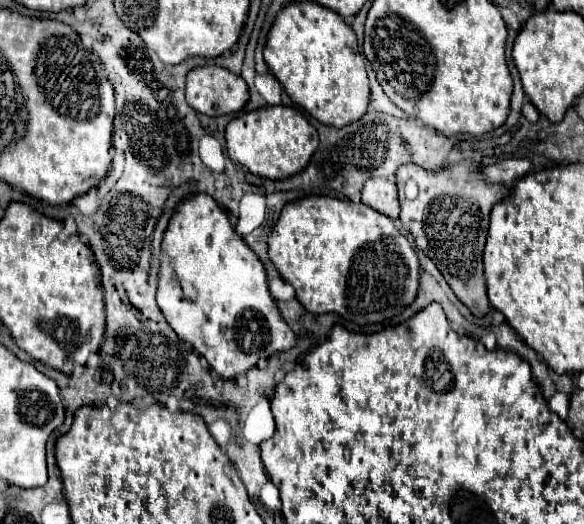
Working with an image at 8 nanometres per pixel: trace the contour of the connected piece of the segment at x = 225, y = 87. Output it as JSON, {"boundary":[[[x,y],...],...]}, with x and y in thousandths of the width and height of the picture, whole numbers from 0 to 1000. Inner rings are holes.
{"boundary":[[[337,126],[320,141],[320,195],[354,221],[406,214],[420,202],[426,172],[420,153],[378,126]]]}

